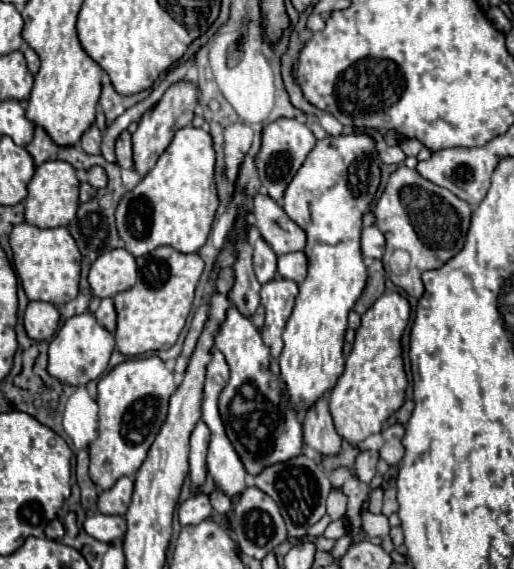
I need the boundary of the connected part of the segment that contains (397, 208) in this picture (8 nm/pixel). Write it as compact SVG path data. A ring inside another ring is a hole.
M400 164L398 170L390 174L382 196L376 202L374 216L376 216L374 224L386 236L386 252L382 256L386 270L388 258L394 250L406 250L412 256L408 272L402 276L390 274L390 280L406 294L420 298L424 292L420 280L422 272L440 268L454 254L460 252L470 224L470 206L464 200L456 198L450 190L436 186L434 182L422 178L416 170L410 170L404 164Z

